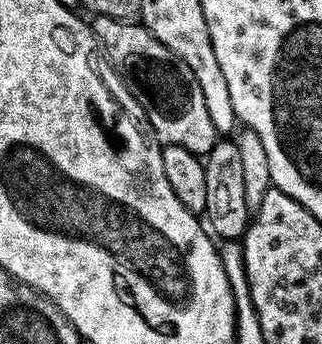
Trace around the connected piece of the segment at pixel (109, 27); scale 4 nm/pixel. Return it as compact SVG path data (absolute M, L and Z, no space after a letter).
M93 16L91 27L107 64L117 71L118 78L125 83L134 102L145 111L150 126L157 131L156 143L183 146L183 150L208 157L218 142L219 133L207 114L203 90L199 90L199 82L195 82L195 74L191 74L189 67L140 22Z

